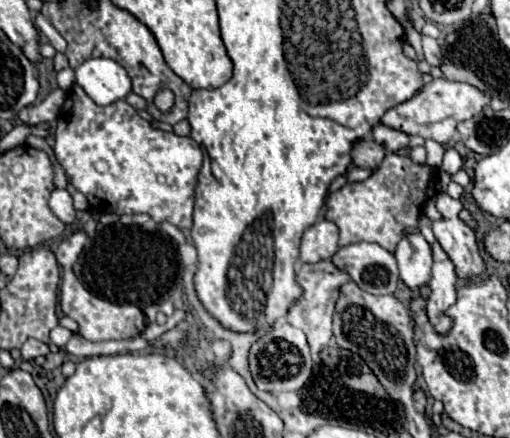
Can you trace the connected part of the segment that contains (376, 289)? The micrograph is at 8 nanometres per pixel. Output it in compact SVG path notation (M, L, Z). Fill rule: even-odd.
M358 242L344 248L338 248L336 254L330 258L340 270L348 272L350 278L370 294L394 294L400 284L400 270L392 252L384 250L380 244L374 242Z

